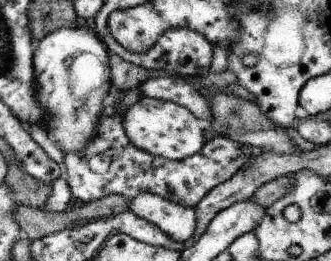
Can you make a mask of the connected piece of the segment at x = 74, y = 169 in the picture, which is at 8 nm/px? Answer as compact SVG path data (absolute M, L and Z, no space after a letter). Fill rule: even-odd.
M139 88L128 90L126 94L114 94L106 118L101 118L99 133L93 140L88 150L82 150L82 154L64 154L64 175L67 178L73 202L88 204L94 200L100 200L110 194L120 194L130 201L142 193L152 193L170 199L172 202L182 202L186 206L197 205L216 185L228 181L240 169L244 168L246 160L252 158L256 150L250 144L238 144L236 140L226 137L212 138L206 141L202 150L192 157L181 161L173 161L167 158L154 157L153 154L138 150L137 146L129 139L124 127L126 110L134 102L142 97ZM90 160L100 160L110 164L104 172L92 170Z

